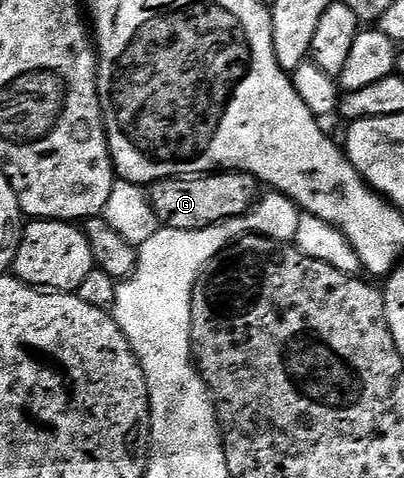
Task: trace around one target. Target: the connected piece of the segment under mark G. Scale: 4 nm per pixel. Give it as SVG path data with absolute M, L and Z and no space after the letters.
M220 170L201 176L170 176L150 185L151 205L160 225L173 230L201 230L234 216L243 216L260 199L260 181L248 172Z

